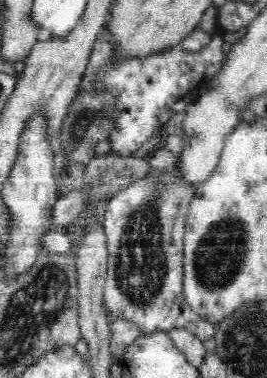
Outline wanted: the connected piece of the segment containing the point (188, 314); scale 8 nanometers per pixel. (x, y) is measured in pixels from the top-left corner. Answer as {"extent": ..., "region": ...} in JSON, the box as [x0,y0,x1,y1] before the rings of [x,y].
{"extent":[102,168,216,341],"region":[[[179,168],[173,172],[148,172],[139,180],[135,180],[130,186],[123,188],[109,200],[105,211],[105,219],[102,222],[104,233],[106,234],[106,243],[108,249],[108,269],[106,270],[106,281],[104,284],[103,297],[104,306],[111,310],[111,314],[117,317],[125,317],[125,320],[136,326],[140,336],[145,336],[151,333],[167,333],[171,329],[185,329],[193,333],[197,338],[204,341],[206,338],[213,337],[216,327],[213,323],[201,318],[191,306],[188,306],[187,299],[184,294],[184,232],[186,227],[186,214],[189,210],[189,205],[196,198],[196,188],[187,188],[185,184],[181,184],[179,180]]]}

